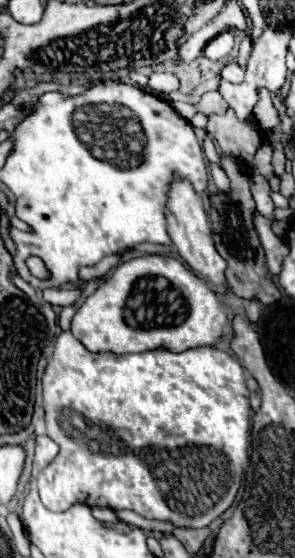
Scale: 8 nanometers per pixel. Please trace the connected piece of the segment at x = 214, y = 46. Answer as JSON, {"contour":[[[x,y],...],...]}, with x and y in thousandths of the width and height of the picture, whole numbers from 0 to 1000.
{"contour":[[[746,57],[732,68],[719,68],[698,86],[692,86],[692,100],[712,104],[712,108],[753,108],[766,104],[780,93],[786,93],[786,82],[793,82],[793,68],[786,68],[786,57]]]}

